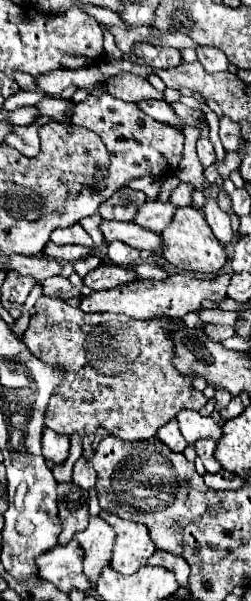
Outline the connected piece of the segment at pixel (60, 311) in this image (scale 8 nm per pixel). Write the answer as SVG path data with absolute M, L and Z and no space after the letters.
M40 296L38 302L36 302L36 314L30 318L30 326L28 330L24 332L24 344L28 346L28 350L40 358L44 364L52 364L52 366L60 366L64 370L64 380L58 384L58 390L52 392L50 400L48 400L48 406L46 406L46 412L44 412L44 424L52 430L56 430L58 434L72 434L72 432L78 432L82 436L82 442L84 442L84 456L86 458L92 458L92 440L94 440L94 432L98 426L104 426L110 434L126 440L126 442L136 442L136 440L146 440L146 438L152 438L156 436L158 428L164 426L166 422L170 422L172 418L176 418L176 414L184 408L190 408L190 410L200 410L204 404L206 404L206 398L200 390L194 388L194 374L182 374L172 358L174 358L174 340L170 338L170 332L172 330L180 330L184 324L182 318L154 318L154 320L136 320L136 318L128 318L124 314L110 314L110 312L102 312L102 314L82 314L78 308L72 308L68 306L62 298L50 298L50 296Z

